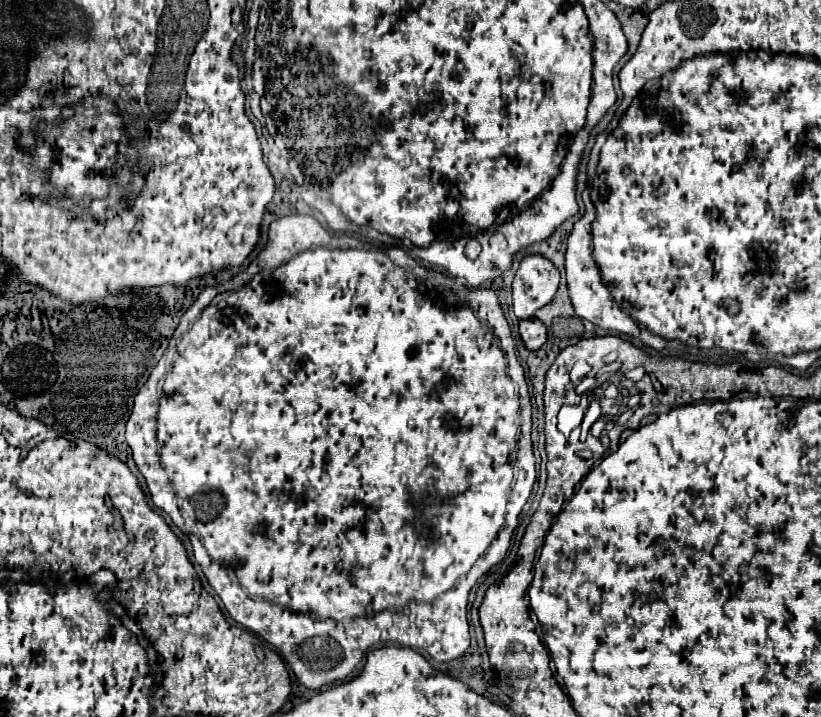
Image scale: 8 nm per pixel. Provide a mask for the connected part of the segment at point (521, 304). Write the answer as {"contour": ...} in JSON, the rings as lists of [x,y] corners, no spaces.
{"contour":[[[528,256],[520,262],[520,270],[512,282],[512,298],[514,298],[514,314],[518,320],[534,318],[536,310],[546,306],[560,282],[560,272],[556,266],[544,256]]]}

